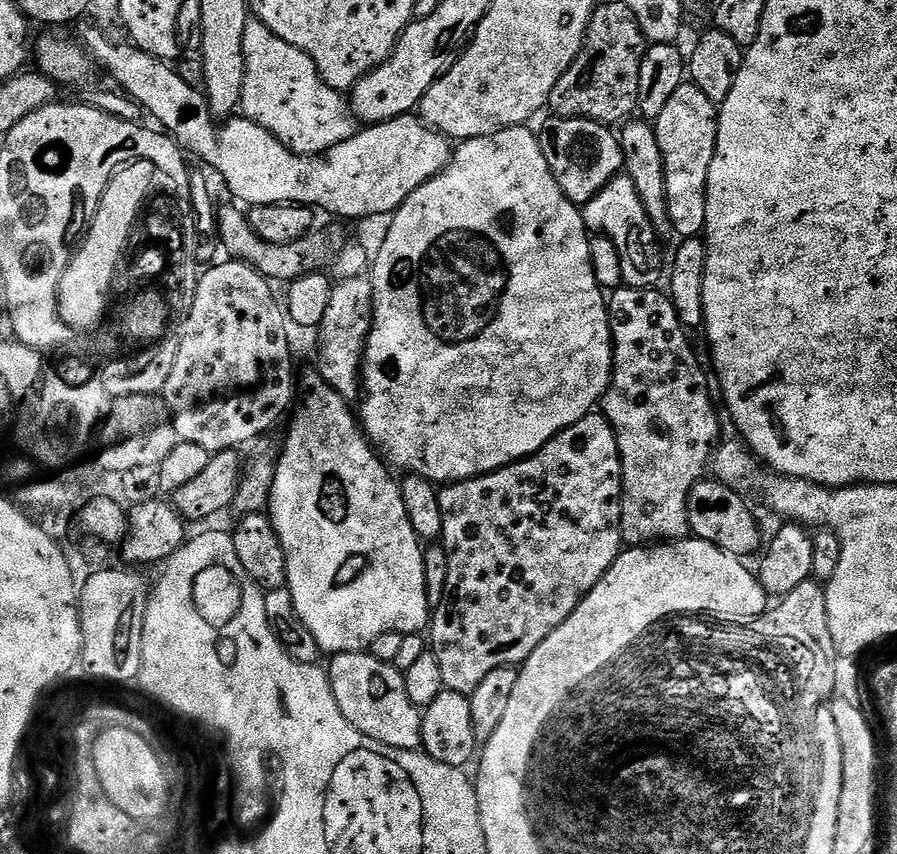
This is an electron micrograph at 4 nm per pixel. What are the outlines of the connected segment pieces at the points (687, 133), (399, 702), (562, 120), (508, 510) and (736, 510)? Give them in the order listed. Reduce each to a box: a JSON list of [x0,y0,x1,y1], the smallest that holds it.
[[654,82,719,238],[326,651,423,752],[539,116,624,206],[430,410,624,696],[688,478,760,558]]

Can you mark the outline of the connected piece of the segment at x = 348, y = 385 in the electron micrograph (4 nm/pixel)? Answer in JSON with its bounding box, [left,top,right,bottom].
[318,274,373,402]

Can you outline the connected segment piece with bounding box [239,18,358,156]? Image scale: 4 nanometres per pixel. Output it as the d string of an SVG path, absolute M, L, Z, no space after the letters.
M250 18L246 22L246 34L242 34L242 50L246 62L246 74L240 95L239 111L243 119L258 122L258 126L270 130L270 134L274 134L274 138L278 138L291 152L303 156L319 156L327 153L328 149L356 135L358 124L345 97L323 80L310 54L298 50L298 46L290 46L290 42L282 42L278 34L274 34L262 21L255 18Z

